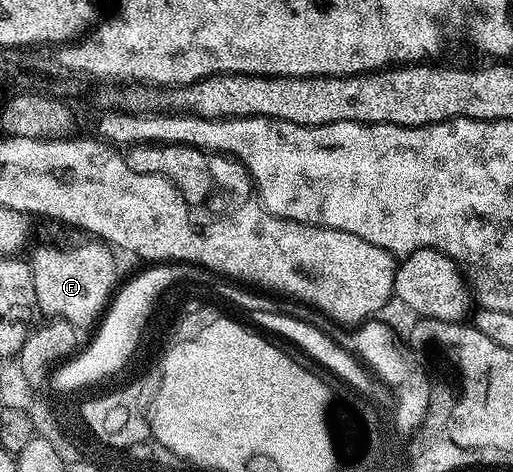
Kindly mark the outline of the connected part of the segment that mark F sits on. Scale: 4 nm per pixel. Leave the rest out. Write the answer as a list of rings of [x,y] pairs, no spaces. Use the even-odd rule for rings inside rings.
[[[88,240],[92,242],[72,242],[69,246],[63,246],[60,242],[44,242],[32,250],[30,265],[34,276],[34,296],[36,305],[41,315],[49,319],[61,318],[78,328],[84,326],[95,327],[100,322],[102,315],[108,309],[112,301],[116,282],[116,258],[113,247],[103,240]]]

